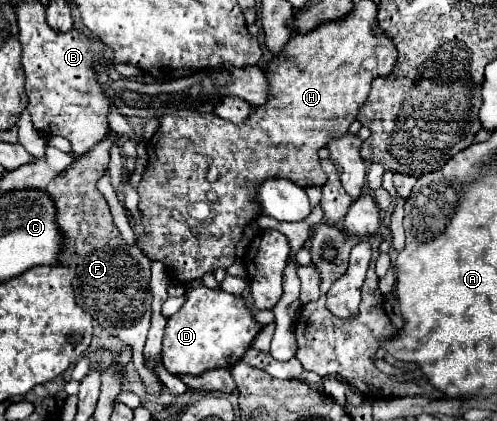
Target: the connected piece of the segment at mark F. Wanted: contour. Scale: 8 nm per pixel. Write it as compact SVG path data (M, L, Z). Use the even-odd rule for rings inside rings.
M108 132L104 140L82 154L68 170L60 172L48 186L46 192L52 196L58 208L58 226L66 236L60 264L76 270L74 294L76 304L100 322L104 330L118 336L124 344L132 346L132 360L140 372L148 392L160 392L160 380L154 372L144 366L144 344L150 328L150 260L138 246L126 246L118 228L112 222L110 208L96 182L104 176L110 162L110 148L116 146L120 136Z

